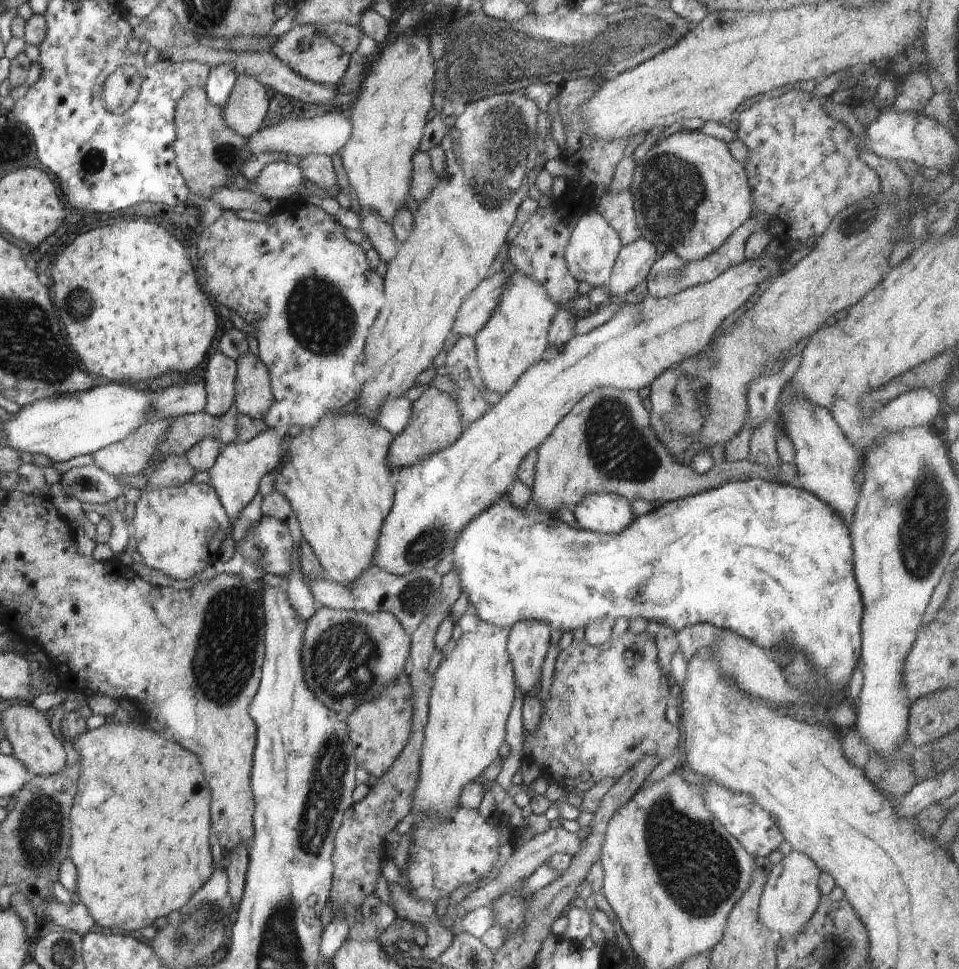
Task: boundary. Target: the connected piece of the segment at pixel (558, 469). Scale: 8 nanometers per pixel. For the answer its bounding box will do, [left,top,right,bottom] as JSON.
[532,387,799,515]

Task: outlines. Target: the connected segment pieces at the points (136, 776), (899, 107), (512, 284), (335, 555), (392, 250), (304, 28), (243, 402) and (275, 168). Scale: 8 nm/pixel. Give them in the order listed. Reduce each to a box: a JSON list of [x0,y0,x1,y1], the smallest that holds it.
[[67,722,214,934],[893,72,934,114],[474,259,561,394],[273,410,394,586],[360,208,399,264],[272,23,351,86],[235,351,272,419],[248,161,306,202]]

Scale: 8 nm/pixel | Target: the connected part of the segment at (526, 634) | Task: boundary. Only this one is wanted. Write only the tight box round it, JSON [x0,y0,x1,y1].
[507,620,551,698]

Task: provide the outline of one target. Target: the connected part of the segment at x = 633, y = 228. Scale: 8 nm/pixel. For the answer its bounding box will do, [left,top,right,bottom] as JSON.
[595,188,641,245]

